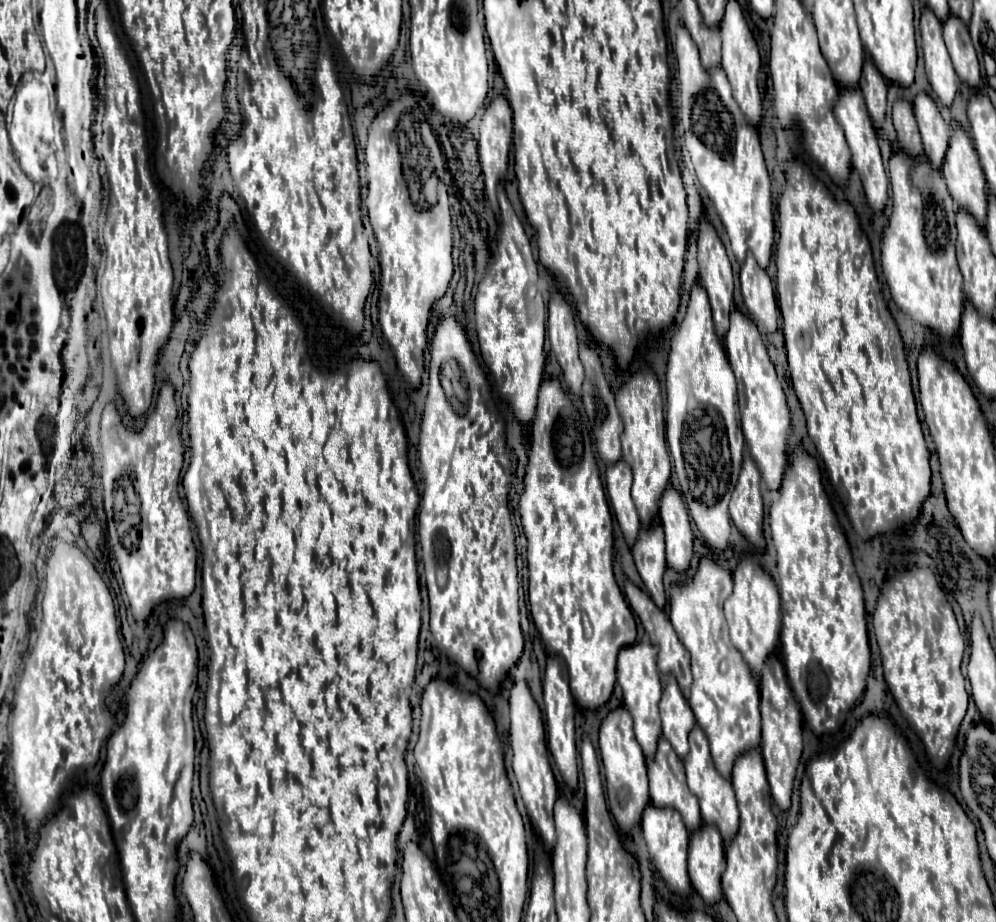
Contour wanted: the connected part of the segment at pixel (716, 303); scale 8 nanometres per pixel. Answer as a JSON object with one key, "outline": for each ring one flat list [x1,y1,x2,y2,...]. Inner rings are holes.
{"outline":[[700,220,700,232,698,232,698,266,700,266,698,282,708,292,708,298,710,298,714,330,716,330,716,334,720,338,724,338,724,334,728,332,728,316,730,316,730,310,732,310,732,290,734,290,732,266,730,266,726,248,720,242,714,226,710,222,706,222,706,220]]}

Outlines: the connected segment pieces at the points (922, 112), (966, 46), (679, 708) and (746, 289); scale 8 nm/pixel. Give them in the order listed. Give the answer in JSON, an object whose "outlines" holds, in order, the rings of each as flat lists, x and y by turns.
{"outlines":[[[924,92,914,98,914,114,922,134,924,154,928,162,940,170,944,162,944,154,948,150,948,140,950,140,948,126,944,124,934,100]],[[948,16,944,22,944,42,950,54,950,60,954,64,954,70,958,78,968,84,970,88,980,88,980,66,976,60,976,52,968,34,968,26,956,18]],[[672,676,668,678,666,688,662,690,658,708,662,718,662,736,672,744,680,760,684,760,684,756,688,754,688,734,694,728,696,718,692,716,692,708,688,706]],[[752,254,746,256,740,268,740,286,750,318,760,326,760,330,776,332,780,310,776,304,774,286,768,274,756,264]]]}

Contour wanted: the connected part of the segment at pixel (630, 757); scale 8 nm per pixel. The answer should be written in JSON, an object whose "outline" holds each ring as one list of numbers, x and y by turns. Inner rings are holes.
{"outline":[[622,706,612,710,600,726,600,756,602,756,602,764,604,764,606,796,608,796,610,814,616,820,620,832,628,834,630,828,640,822,644,808,650,804,650,796,648,796,646,760,644,760,640,744,636,744,632,716]]}

